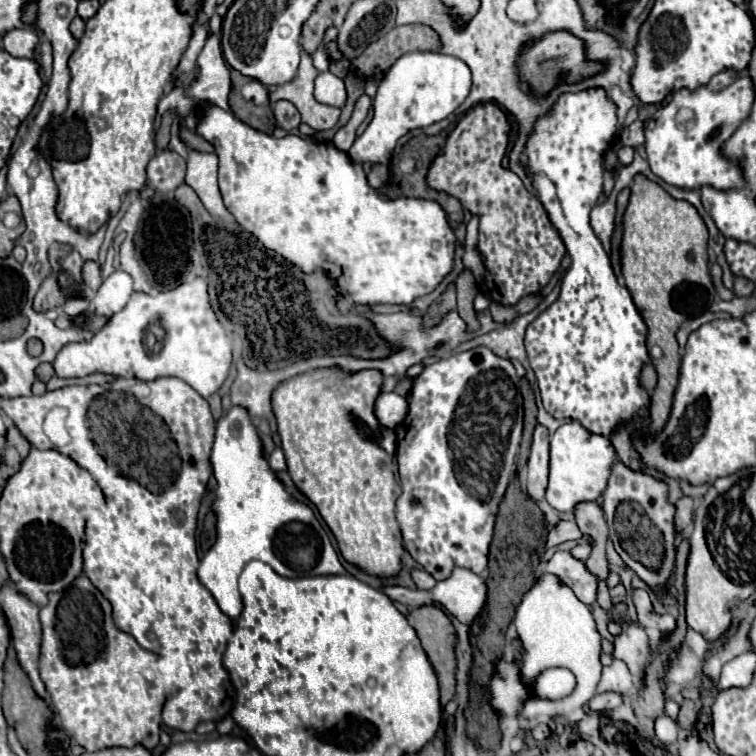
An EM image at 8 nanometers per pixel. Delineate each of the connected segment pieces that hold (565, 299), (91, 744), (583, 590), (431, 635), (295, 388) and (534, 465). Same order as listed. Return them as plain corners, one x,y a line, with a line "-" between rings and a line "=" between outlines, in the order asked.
594,87
578,93
562,93
552,105
550,113
534,121
534,129
524,147
524,153
530,161
526,175
532,179
536,197
544,205
552,225
560,233
572,257
572,265
562,279
558,299
526,327
524,345
528,361
538,379
540,393
544,395
544,409
556,419
580,421
588,431
602,437
610,437
618,423
624,423
636,415
644,417
646,405
650,403
648,391
640,387
640,369
650,361
646,351
646,325
634,307
628,289
618,285
610,259
594,235
588,219
592,207
602,195
604,155
616,143
616,139
616,105
608,99
602,87
=
86,575
76,577
68,589
50,593
48,605
40,609
40,621
44,629
40,677
50,695
50,705
60,717
60,723
68,735
86,751
136,745
152,751
160,741
162,707
166,699
176,695
180,689
174,665
164,657
142,649
132,635
114,625
108,599
90,583
=
556,551
550,561
544,565
544,573
558,577
562,585
568,585
574,595
584,603
592,605
596,601
596,577
586,569
586,565
574,559
568,551
=
422,605
418,609
412,609
406,615
408,623
418,633
422,647
436,671
438,685
440,685
440,701
446,705
454,697
454,671
456,671
456,659
454,659
454,643
456,643
456,631
450,623
450,619
434,605
=
324,367
306,371
278,383
272,393
272,411
278,423
288,473
300,493
304,493
320,511
322,519
336,537
342,557
370,575
388,577
400,571
400,555
404,551
402,533
394,513
396,499
400,497
400,485
388,465
392,463
392,457
376,443
376,439
360,433
358,429
358,423
372,429
372,433
380,429
380,423
374,417
374,401
380,395
382,381
384,375
378,369
348,373
342,367
=
536,425
532,453
530,453
530,459
528,459
528,479
526,479
526,493
536,503
542,501
544,491
546,491
548,459
550,459
548,455
550,455
548,429
544,425

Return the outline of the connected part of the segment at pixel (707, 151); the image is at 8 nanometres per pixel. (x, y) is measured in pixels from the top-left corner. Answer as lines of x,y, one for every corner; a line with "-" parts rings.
738,77
732,85
728,85
724,91
712,91
710,87
698,87
694,91
680,89
674,93
674,97
664,105
660,111
654,113
654,117
646,121
644,126
646,155
650,157
650,169
654,175
664,179
670,185
678,185
682,189
700,189
702,185
712,185
716,189
732,189
742,187
744,177
738,163
728,161
720,155
720,149
724,141
732,137
732,133
738,129
738,125
750,115
754,103
754,87
750,77

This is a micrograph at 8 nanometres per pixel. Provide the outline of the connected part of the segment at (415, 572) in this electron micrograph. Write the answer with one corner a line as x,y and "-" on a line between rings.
412,569
410,575
412,575
412,579
414,579
414,583
416,583
418,589
430,591
436,585
436,579
428,571
424,571
424,569

